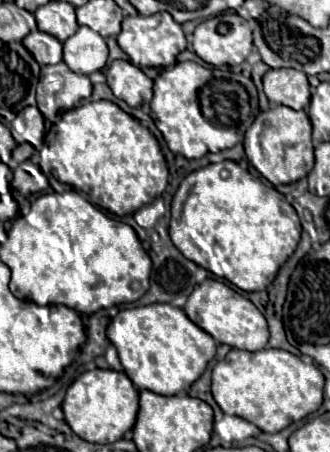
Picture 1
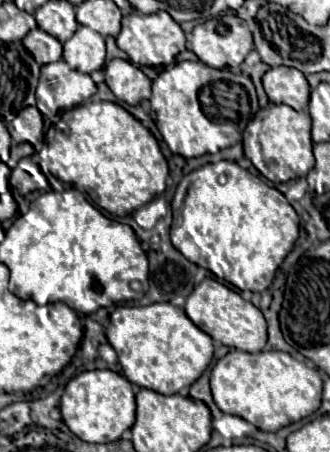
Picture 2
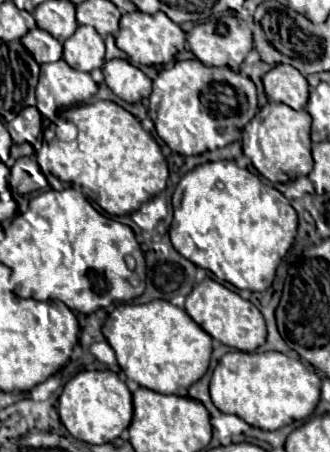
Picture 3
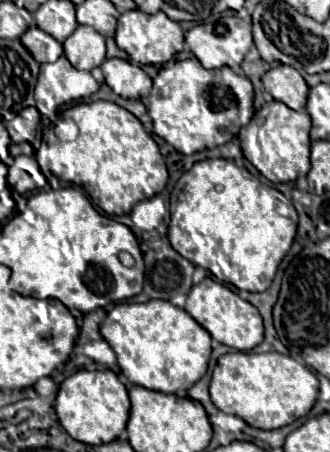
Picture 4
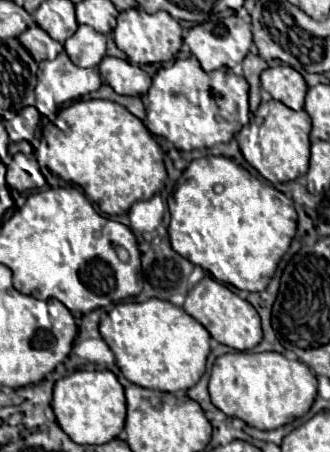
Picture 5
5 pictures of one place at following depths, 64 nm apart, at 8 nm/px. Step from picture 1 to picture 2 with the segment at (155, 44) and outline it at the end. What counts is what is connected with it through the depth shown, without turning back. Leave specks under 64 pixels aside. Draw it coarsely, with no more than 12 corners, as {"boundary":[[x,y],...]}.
{"boundary":[[168,12],[122,18],[116,44],[136,66],[166,66],[186,36]]}

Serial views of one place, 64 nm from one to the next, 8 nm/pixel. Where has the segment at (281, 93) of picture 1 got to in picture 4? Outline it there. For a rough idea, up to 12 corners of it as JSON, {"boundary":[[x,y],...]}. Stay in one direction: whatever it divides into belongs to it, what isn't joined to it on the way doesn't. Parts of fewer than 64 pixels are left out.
{"boundary":[[292,66],[270,68],[262,84],[292,110],[306,106],[308,84]]}

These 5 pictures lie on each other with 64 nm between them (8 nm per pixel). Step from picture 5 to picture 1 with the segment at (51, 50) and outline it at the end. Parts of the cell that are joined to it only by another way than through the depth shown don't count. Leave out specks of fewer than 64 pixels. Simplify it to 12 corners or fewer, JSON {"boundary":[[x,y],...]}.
{"boundary":[[34,30],[24,38],[24,46],[36,62],[58,64],[62,44]]}

